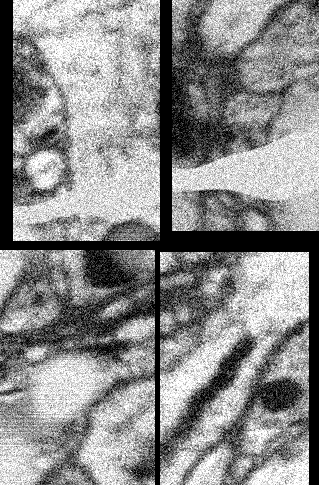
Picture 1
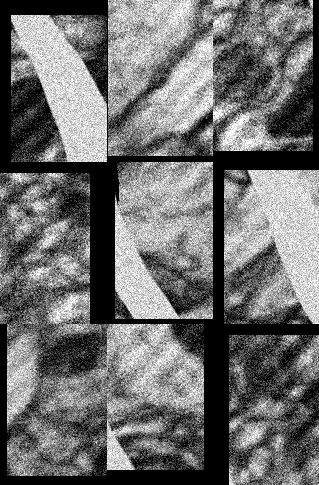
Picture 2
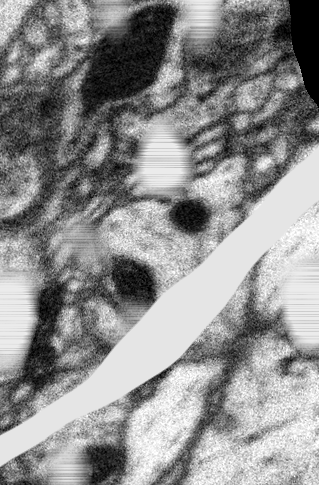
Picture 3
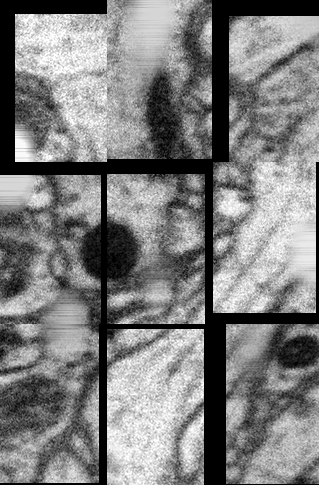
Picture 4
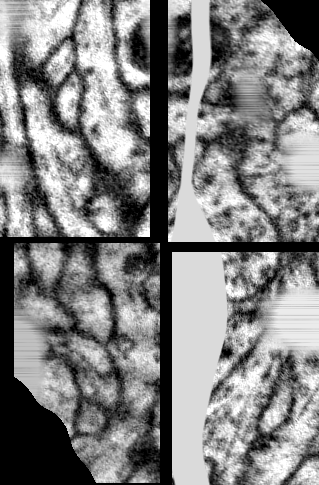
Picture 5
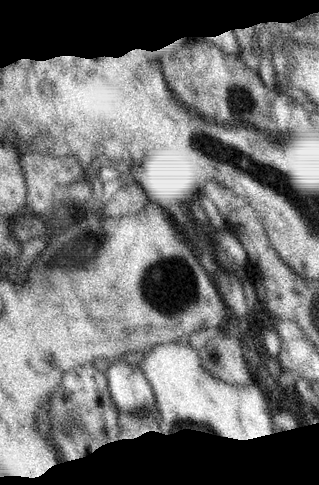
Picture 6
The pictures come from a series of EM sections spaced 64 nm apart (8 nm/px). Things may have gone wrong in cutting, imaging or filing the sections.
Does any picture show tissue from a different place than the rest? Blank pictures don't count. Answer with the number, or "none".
5

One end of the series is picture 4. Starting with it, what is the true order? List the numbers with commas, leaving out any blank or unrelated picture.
4, 1, 6, 3, 2

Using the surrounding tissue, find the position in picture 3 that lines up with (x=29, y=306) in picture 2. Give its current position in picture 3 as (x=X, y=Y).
(x=56, y=194)

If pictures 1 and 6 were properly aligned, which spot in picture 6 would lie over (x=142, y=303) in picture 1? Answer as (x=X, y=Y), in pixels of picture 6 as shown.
(x=204, y=247)

